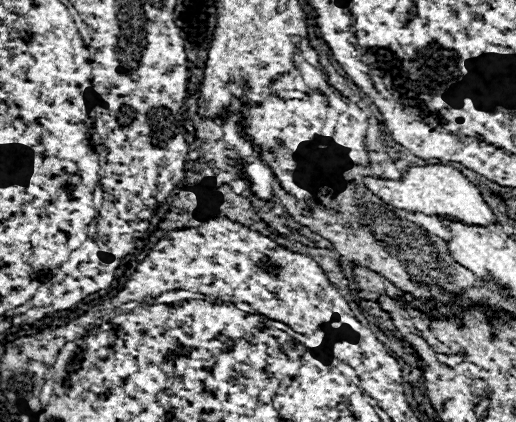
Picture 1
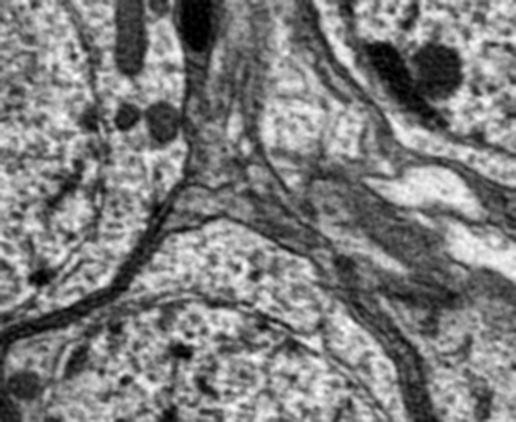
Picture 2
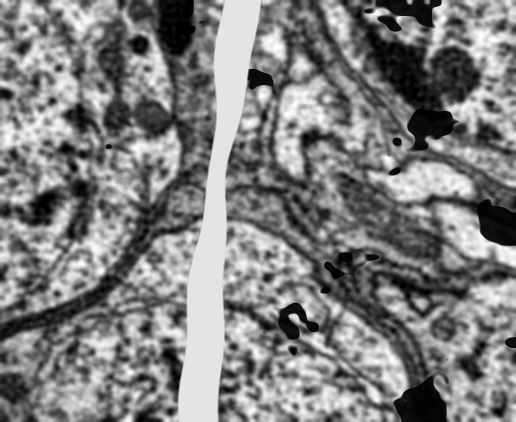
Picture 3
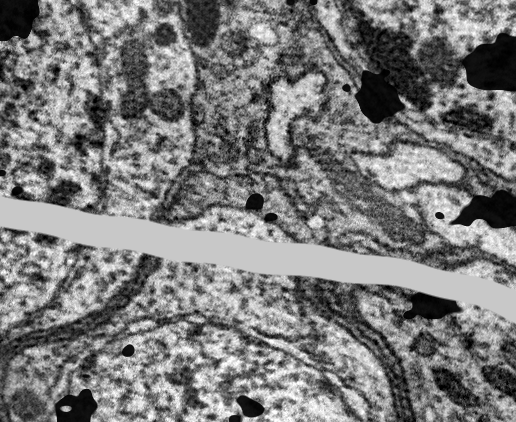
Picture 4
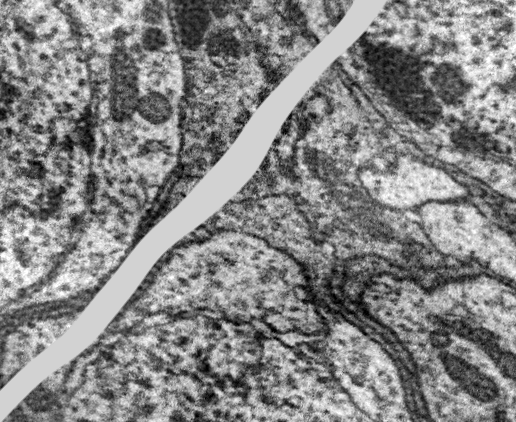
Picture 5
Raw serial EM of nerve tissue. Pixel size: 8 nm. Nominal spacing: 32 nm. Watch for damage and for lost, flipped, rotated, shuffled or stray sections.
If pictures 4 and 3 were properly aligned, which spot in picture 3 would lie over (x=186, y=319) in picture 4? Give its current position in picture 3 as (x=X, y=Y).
(x=172, y=301)

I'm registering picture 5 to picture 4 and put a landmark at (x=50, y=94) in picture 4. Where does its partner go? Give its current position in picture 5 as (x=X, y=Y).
(x=40, y=99)

